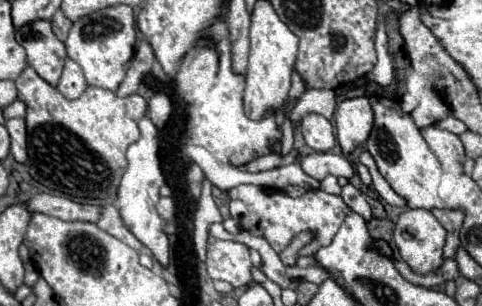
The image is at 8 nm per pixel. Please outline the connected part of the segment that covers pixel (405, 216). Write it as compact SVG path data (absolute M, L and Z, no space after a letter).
M408 209L400 215L394 229L394 241L400 257L416 273L430 273L442 265L442 247L446 231L426 209Z

